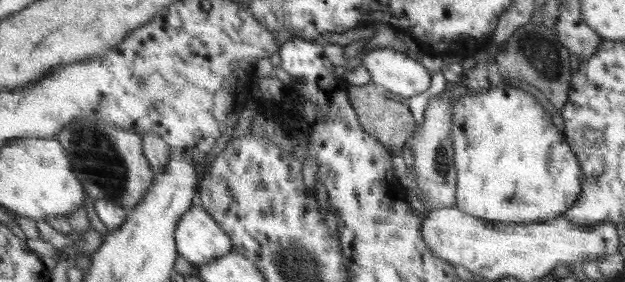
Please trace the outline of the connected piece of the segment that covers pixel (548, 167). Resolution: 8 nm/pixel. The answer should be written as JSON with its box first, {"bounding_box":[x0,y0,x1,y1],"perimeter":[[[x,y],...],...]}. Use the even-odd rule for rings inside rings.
{"bounding_box":[450,87,582,224],"perimeter":[[[491,87],[486,92],[460,95],[452,102],[450,139],[454,149],[456,207],[460,212],[488,222],[536,224],[558,219],[582,194],[580,163],[570,146],[562,146],[564,136],[552,124],[540,102],[523,89]]]}

